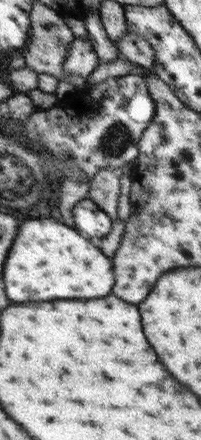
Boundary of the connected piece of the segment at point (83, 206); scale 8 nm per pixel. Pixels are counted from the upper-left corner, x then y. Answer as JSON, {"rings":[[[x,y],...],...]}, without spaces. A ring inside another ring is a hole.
{"rings":[[[88,197],[76,203],[72,214],[78,230],[94,236],[94,240],[104,238],[112,228],[113,220]]]}

